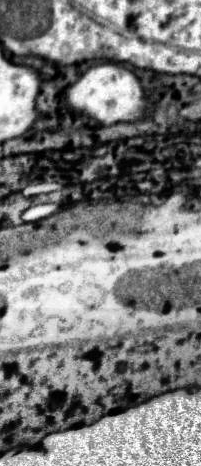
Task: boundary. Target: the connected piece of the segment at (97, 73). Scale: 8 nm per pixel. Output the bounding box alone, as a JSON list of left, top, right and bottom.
[67,62,147,126]

